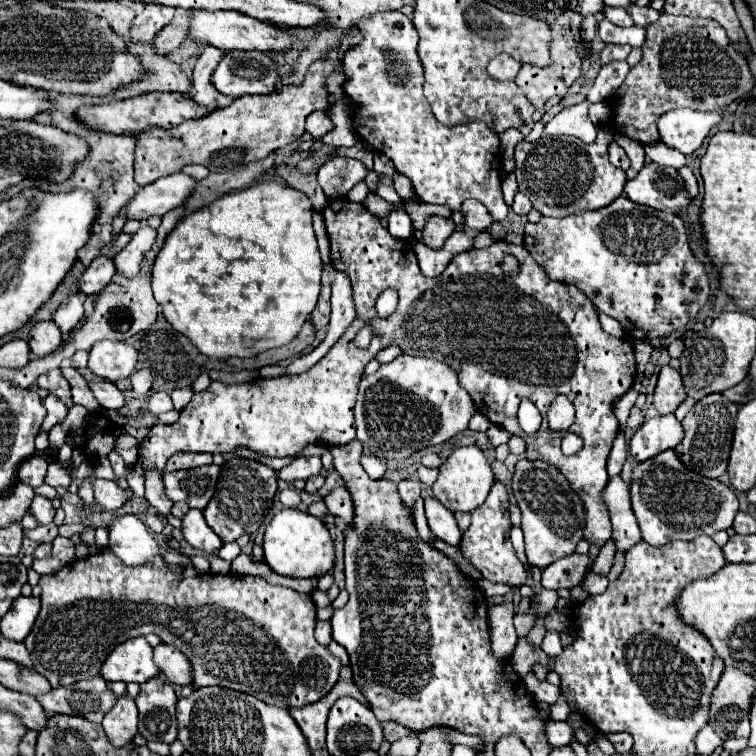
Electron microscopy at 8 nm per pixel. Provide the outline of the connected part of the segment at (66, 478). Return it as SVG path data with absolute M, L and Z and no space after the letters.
M52 462L48 466L48 474L46 474L46 484L54 486L54 488L68 488L70 486L70 472L68 468L64 468L62 464L58 462Z

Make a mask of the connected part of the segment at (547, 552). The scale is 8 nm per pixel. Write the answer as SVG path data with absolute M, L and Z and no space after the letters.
M518 460L512 478L512 492L518 500L518 508L522 510L522 530L528 564L546 568L554 560L572 554L576 544L584 538L586 508L564 474L554 464L542 460Z

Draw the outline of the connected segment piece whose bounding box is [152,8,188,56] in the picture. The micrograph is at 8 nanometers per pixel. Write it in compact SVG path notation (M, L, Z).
M178 8L172 22L156 34L152 46L154 46L158 56L170 56L186 40L186 36L184 36L184 16L188 16L188 12Z

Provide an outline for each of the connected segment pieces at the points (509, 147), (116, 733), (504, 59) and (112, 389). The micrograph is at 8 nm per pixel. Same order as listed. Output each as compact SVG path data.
M510 128L505 132L499 134L500 149L504 159L512 158L514 156L514 149L516 144L523 140L524 136L516 129Z
M130 694L120 696L102 720L108 740L118 748L134 738L134 734L138 732L136 724L138 724L138 708Z
M500 54L500 56L494 56L492 62L488 62L488 74L494 80L514 80L520 66L522 64L518 64L518 60L510 58L508 54Z
M88 380L88 388L92 390L94 398L104 406L104 408L110 408L110 410L118 410L124 406L124 396L122 392L112 384L112 382L106 382L106 380Z

